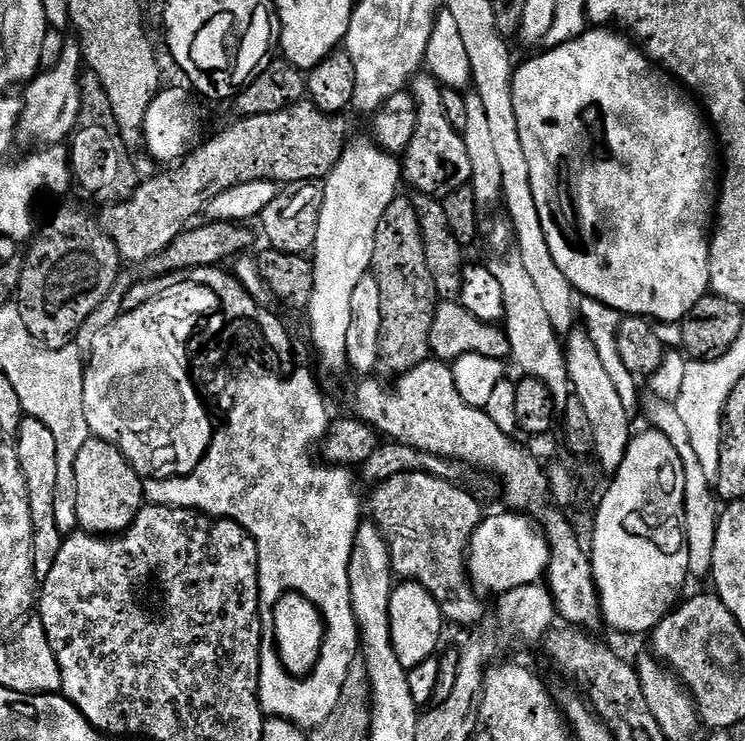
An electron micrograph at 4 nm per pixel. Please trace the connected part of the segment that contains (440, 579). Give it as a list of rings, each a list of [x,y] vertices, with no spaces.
[[[407,472],[383,481],[372,496],[371,519],[379,526],[388,541],[392,571],[397,577],[420,584],[439,604],[444,618],[460,626],[478,626],[484,620],[486,608],[474,600],[475,591],[468,585],[466,556],[468,543],[474,530],[480,525],[482,511],[480,504],[468,492],[463,492],[457,483],[442,478],[434,478],[425,472]]]

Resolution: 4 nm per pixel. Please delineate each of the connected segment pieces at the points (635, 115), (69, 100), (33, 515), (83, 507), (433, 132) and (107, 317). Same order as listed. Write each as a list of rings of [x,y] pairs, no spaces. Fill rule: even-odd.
[[[585,31],[583,36],[567,40],[557,48],[544,50],[541,56],[526,61],[521,68],[519,65],[513,71],[512,97],[514,118],[518,118],[518,138],[522,138],[522,151],[526,153],[526,163],[530,166],[530,190],[534,190],[534,202],[550,245],[550,254],[573,289],[585,297],[600,300],[621,314],[647,318],[652,322],[675,324],[683,320],[686,314],[690,314],[697,302],[710,292],[708,246],[710,229],[714,224],[714,196],[704,187],[708,184],[708,163],[712,160],[714,140],[710,135],[705,113],[692,109],[693,101],[686,95],[685,89],[673,77],[657,70],[643,51],[630,43],[627,35],[619,36],[616,32],[619,31]]]
[[[76,42],[65,43],[58,62],[52,68],[43,69],[34,79],[29,80],[22,93],[20,105],[19,135],[33,140],[36,146],[63,144],[71,137],[78,122],[80,109],[80,77],[82,57],[80,45]]]
[[[25,416],[20,422],[20,431],[14,447],[22,474],[26,478],[26,490],[30,502],[30,518],[32,519],[32,569],[37,581],[43,582],[50,574],[50,566],[54,566],[54,558],[62,543],[62,534],[58,530],[58,522],[54,522],[54,486],[58,486],[58,446],[54,446],[54,434],[42,426],[33,416]]]
[[[89,438],[74,462],[78,482],[78,525],[83,531],[101,538],[123,533],[139,514],[144,499],[144,480],[132,469],[132,463],[110,442]]]
[[[420,74],[411,81],[410,93],[416,99],[416,125],[414,138],[402,154],[402,176],[417,189],[421,196],[443,198],[452,191],[470,184],[472,163],[470,154],[466,154],[466,142],[463,135],[450,126],[446,110],[442,110],[441,84],[430,74]]]
[[[213,221],[205,223],[206,226],[197,226],[185,229],[184,233],[171,243],[166,251],[160,252],[154,258],[146,259],[143,263],[128,268],[121,269],[118,278],[115,279],[114,286],[111,287],[110,294],[98,304],[97,310],[79,327],[75,334],[74,342],[78,346],[78,352],[85,361],[92,357],[94,339],[98,334],[106,330],[114,321],[123,315],[123,304],[126,294],[130,292],[134,285],[142,279],[152,279],[155,276],[177,274],[176,272],[187,272],[191,268],[200,268],[202,265],[215,267],[223,263],[224,259],[233,259],[246,251],[254,242],[254,234],[247,225],[233,221]]]

